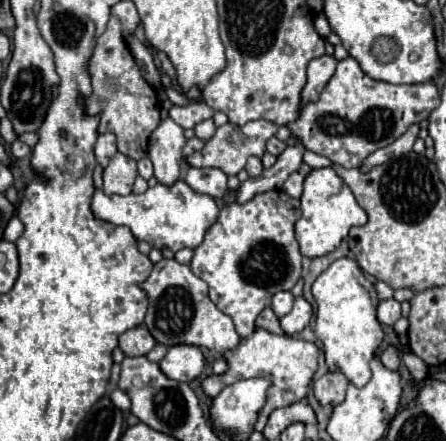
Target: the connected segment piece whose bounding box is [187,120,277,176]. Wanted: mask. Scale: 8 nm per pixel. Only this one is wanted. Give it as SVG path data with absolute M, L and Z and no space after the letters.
M253 120L253 122L247 122L245 126L225 124L225 126L217 128L217 132L213 134L213 138L209 142L205 142L203 150L193 152L187 158L187 166L191 166L191 168L219 168L227 176L237 174L239 170L243 170L249 156L261 158L265 154L265 142L271 136L275 136L275 132L277 132L277 124L267 122L267 120Z

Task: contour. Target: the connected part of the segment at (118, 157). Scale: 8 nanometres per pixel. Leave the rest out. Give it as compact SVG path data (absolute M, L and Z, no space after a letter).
M117 152L103 174L103 192L105 194L131 194L133 182L137 178L137 162Z

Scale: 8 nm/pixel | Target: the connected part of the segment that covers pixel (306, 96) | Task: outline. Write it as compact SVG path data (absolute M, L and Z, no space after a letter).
M321 56L321 58L315 58L315 60L309 62L309 68L307 68L307 84L301 90L299 110L305 104L309 104L309 102L319 100L325 84L329 82L329 78L335 72L335 66L337 66L337 60L333 56Z

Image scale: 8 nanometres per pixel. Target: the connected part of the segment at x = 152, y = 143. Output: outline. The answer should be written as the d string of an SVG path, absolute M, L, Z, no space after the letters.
M171 118L161 120L157 130L149 136L147 154L155 168L155 178L159 184L171 186L181 178L181 162L183 162L183 146L185 146L183 128L175 124Z

